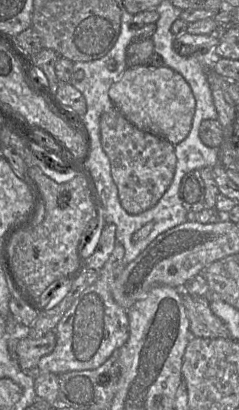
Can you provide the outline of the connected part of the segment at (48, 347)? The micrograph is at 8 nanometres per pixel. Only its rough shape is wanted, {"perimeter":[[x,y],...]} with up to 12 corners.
{"perimeter":[[56,333],[21,338],[16,347],[23,371],[31,371],[56,346]]}

